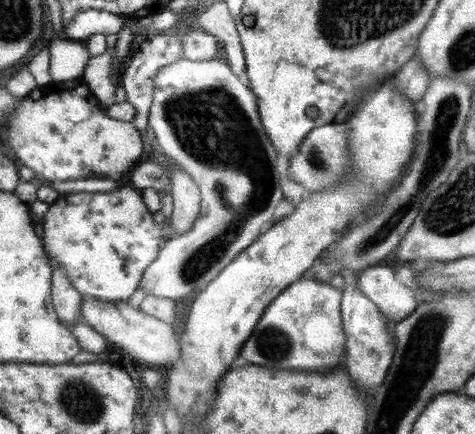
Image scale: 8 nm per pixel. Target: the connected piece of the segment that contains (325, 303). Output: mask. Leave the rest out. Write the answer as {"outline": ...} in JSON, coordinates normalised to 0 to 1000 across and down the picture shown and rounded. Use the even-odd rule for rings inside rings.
{"outline":[[[642,636],[615,650],[573,700],[554,719],[554,728],[535,756],[533,770],[505,806],[505,818],[526,839],[558,843],[558,848],[613,848],[613,853],[655,853],[655,857],[688,857],[701,848],[726,841],[728,806],[724,800],[728,774],[720,753],[716,703],[720,666],[699,661],[693,652],[663,645],[663,638]]]}

